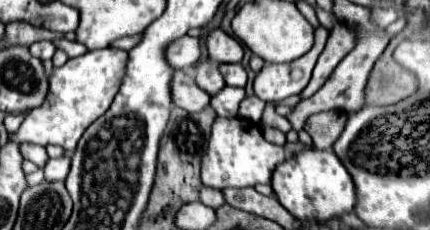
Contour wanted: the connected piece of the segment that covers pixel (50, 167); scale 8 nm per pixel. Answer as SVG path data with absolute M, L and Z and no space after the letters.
M65 152L61 158L53 158L43 166L45 172L45 180L53 182L53 180L65 180L69 174L69 164L71 164L71 156L69 152Z

